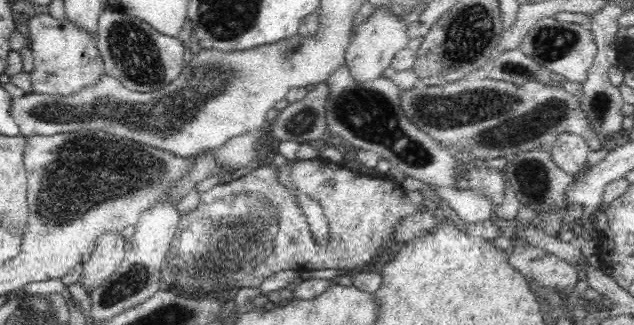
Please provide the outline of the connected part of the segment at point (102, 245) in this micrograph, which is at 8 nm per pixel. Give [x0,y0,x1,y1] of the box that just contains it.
[79,233,126,294]

